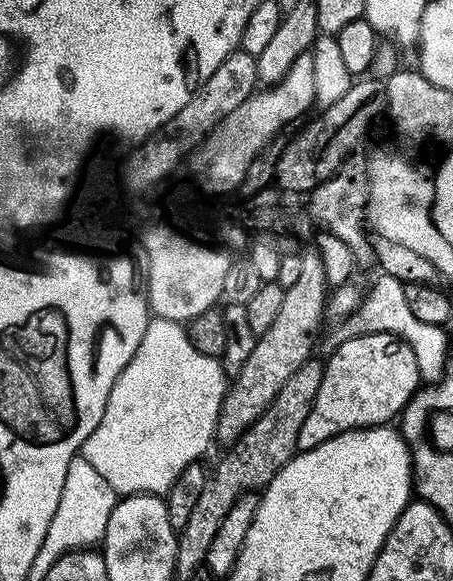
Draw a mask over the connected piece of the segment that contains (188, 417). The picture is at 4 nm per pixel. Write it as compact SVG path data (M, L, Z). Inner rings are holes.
M149 318L146 333L142 333L142 341L138 349L134 349L134 357L130 357L118 381L114 381L114 389L110 389L98 429L94 429L84 442L82 457L90 461L90 465L94 465L94 469L98 469L121 496L167 496L174 481L178 481L178 473L182 473L186 465L197 462L200 454L214 443L222 401L229 386L230 379L224 374L223 362L194 349L185 324Z

